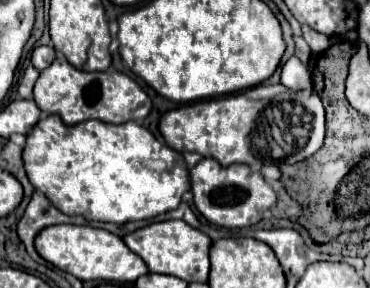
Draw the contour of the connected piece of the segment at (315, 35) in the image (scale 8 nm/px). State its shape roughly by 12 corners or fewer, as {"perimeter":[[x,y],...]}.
{"perimeter":[[302,26],[302,36],[312,52],[324,52],[330,46],[326,34]]}

